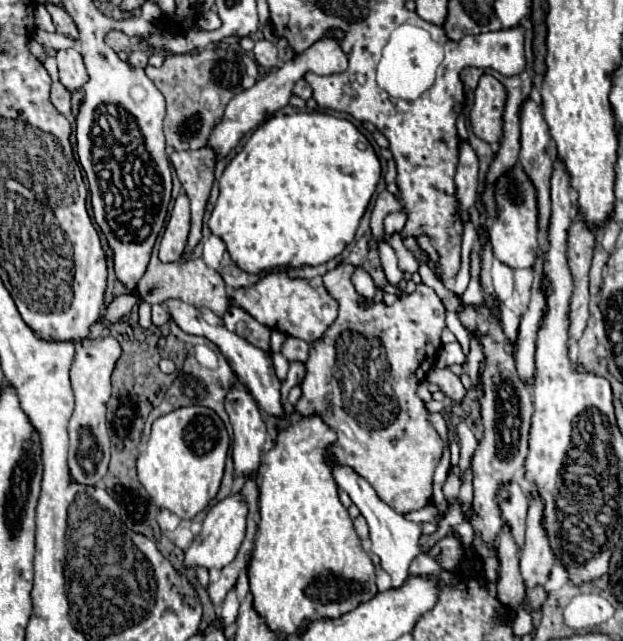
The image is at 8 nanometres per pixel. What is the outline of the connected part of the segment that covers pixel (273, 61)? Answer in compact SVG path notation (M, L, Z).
M260 40L260 42L256 42L256 46L254 46L254 58L256 58L256 62L262 66L262 68L274 68L276 64L278 64L278 48L276 48L276 44L272 44L272 42L268 42L268 40Z

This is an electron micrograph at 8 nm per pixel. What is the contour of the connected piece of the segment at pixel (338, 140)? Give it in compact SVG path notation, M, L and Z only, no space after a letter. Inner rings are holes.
M296 112L292 116L278 114L278 116L268 118L262 126L258 126L252 132L252 136L248 138L248 142L244 144L244 148L228 162L228 166L220 178L220 196L218 196L218 202L210 214L208 226L210 226L212 234L216 234L224 240L232 262L248 274L258 274L258 272L264 272L270 268L300 268L306 264L318 266L318 264L324 264L332 258L336 258L354 240L356 228L358 228L360 218L364 216L364 210L366 210L366 206L376 190L378 180L380 180L380 162L378 162L376 152L372 150L368 140L356 130L356 126L352 122L348 122L346 118L336 118L336 116L324 114L324 112ZM298 248L304 248L308 252L308 256L298 258Z

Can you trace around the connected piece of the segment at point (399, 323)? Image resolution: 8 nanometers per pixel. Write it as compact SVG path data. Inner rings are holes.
M338 264L334 270L324 274L324 286L328 294L338 302L338 318L334 324L326 330L326 336L318 338L310 346L310 356L306 360L306 376L300 384L302 398L296 404L296 410L302 416L322 416L336 432L338 440L332 444L332 454L336 456L336 462L346 464L354 468L360 476L364 476L370 486L374 486L376 494L400 514L420 510L424 508L432 498L432 476L434 470L442 458L442 440L438 432L428 424L428 410L424 408L424 402L416 394L416 386L426 378L432 364L436 362L436 352L442 346L440 334L446 328L444 322L444 306L436 292L428 288L426 284L418 284L416 290L404 298L400 298L394 304L376 302L370 306L364 306L364 296L360 296L354 290L352 284L354 266L352 264ZM338 340L344 342L360 342L360 360L358 360L358 418L346 412L344 408L332 408L326 402L326 396L332 392L332 376L336 368L336 346Z

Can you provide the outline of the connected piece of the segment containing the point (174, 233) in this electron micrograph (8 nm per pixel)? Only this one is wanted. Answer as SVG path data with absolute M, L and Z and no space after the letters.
M180 194L174 202L170 220L160 240L160 260L162 262L180 260L180 254L186 248L188 232L190 232L190 200L186 198L186 194Z

